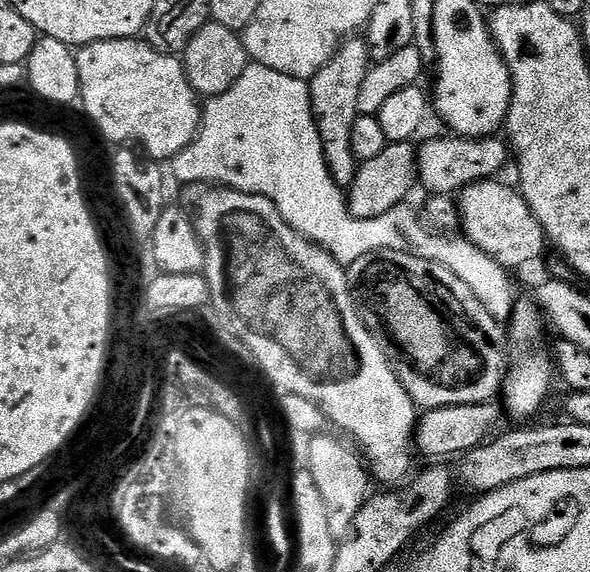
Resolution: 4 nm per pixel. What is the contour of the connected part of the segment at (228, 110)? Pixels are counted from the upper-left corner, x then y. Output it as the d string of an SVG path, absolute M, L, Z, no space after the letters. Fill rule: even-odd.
M250 64L246 72L234 82L229 90L207 99L203 103L200 115L200 130L196 139L182 152L170 159L170 174L183 184L207 182L214 186L229 186L231 190L241 190L247 194L257 194L268 198L278 208L282 220L294 228L306 240L321 246L341 266L353 266L362 256L370 256L379 250L406 252L418 256L422 260L430 260L442 264L462 284L474 292L474 296L494 316L496 321L507 323L512 317L518 301L516 290L512 287L509 267L498 264L482 248L478 248L463 236L449 236L437 232L424 221L423 217L409 204L401 204L390 208L382 216L374 216L370 220L355 218L348 210L345 191L334 180L330 168L326 164L326 156L322 152L322 136L318 136L318 128L312 111L310 85L305 79L286 76L286 72L274 72L274 68Z

